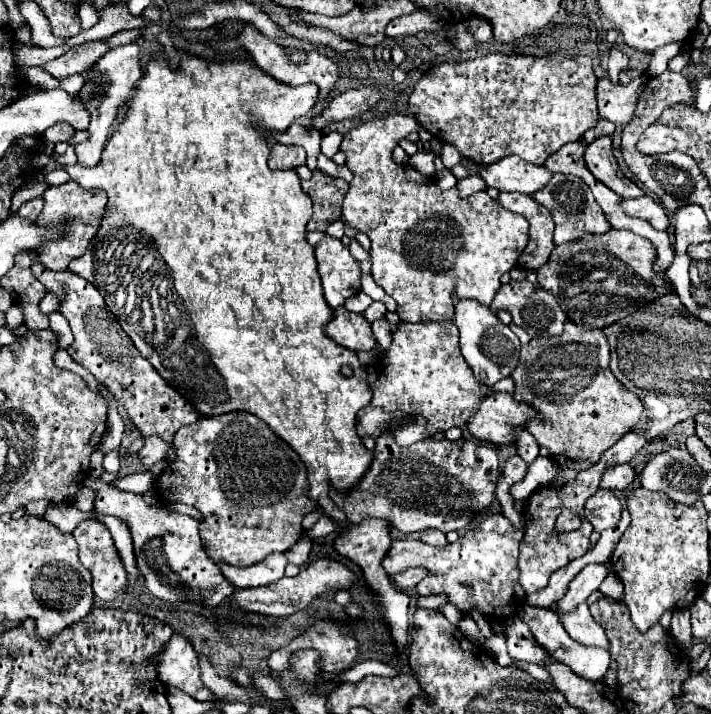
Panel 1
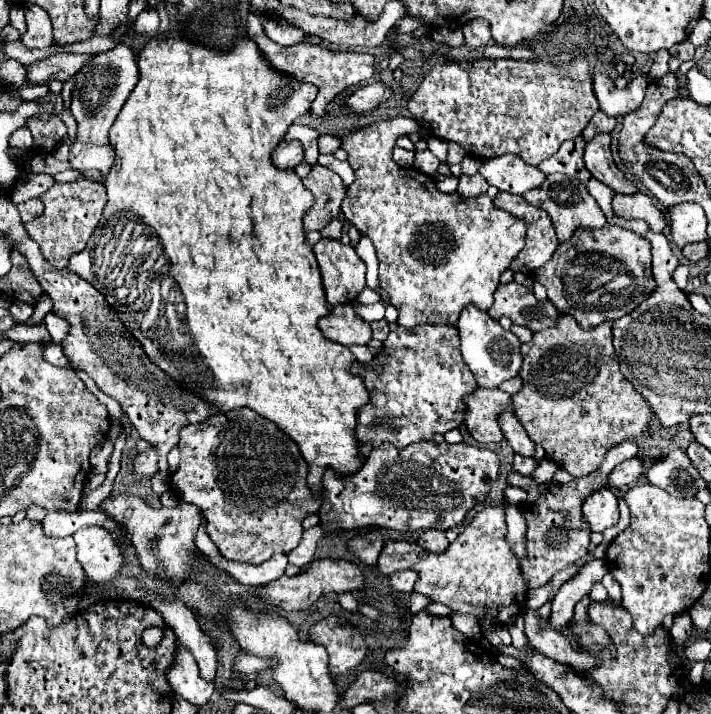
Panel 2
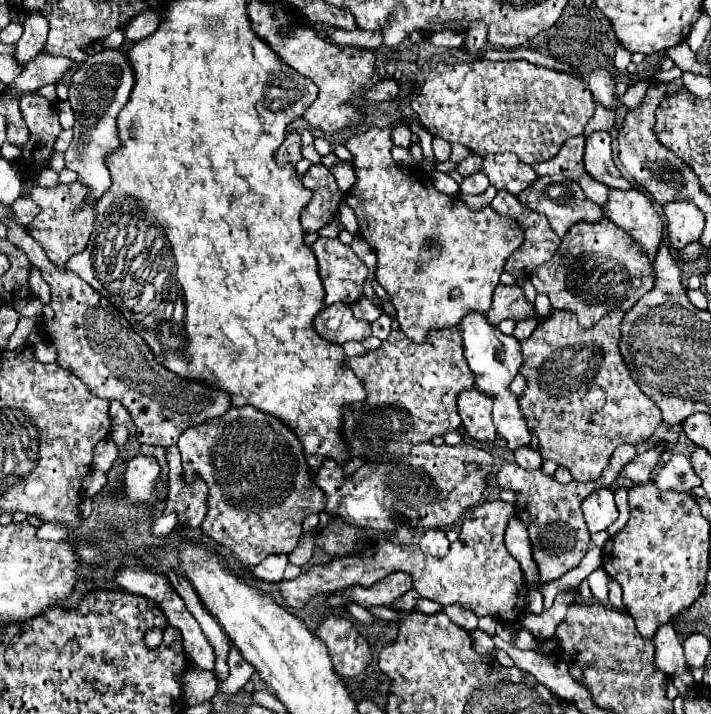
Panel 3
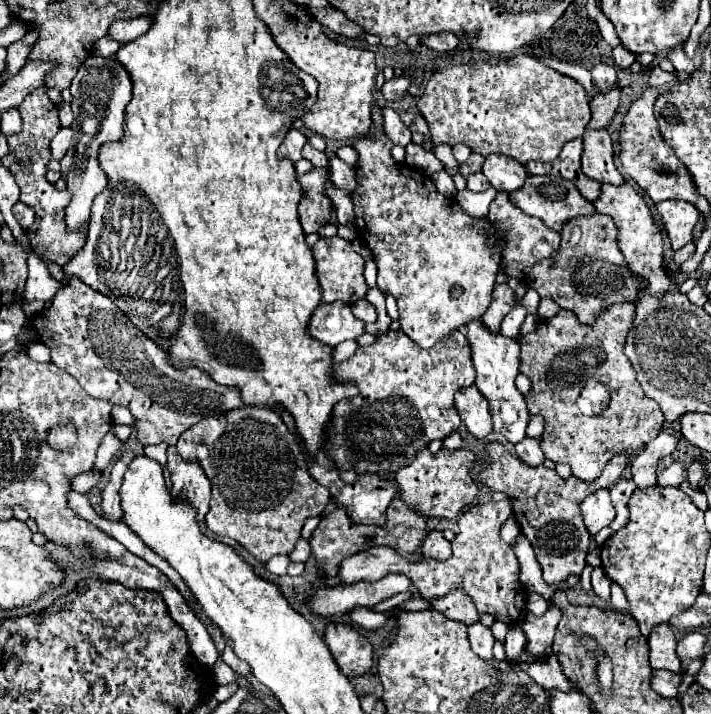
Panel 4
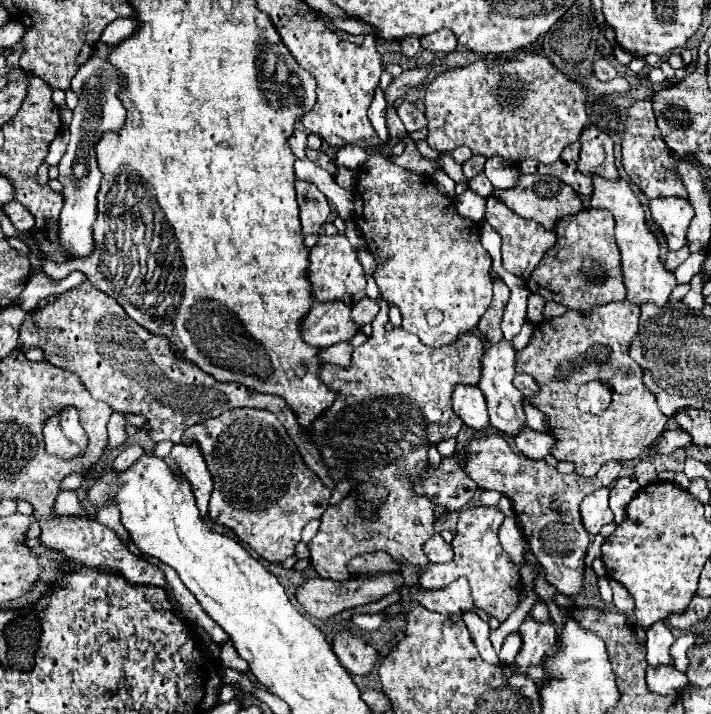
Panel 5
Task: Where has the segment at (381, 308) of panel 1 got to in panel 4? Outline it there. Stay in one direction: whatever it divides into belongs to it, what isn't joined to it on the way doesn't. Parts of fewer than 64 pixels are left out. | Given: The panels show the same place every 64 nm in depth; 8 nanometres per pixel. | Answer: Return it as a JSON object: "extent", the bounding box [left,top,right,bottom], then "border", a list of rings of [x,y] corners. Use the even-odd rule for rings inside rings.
{"extent":[352,298,378,322],"border":[[[366,298],[358,300],[356,304],[352,304],[352,314],[354,314],[358,320],[362,320],[362,322],[376,322],[376,316],[378,316],[374,304],[370,304]]]}

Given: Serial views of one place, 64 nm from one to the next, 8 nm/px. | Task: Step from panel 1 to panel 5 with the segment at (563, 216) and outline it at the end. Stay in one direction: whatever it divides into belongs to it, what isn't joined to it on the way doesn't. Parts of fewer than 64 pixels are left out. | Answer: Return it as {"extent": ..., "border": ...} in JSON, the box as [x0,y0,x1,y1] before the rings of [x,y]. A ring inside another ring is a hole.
{"extent":[494,174,584,230],"border":[[[538,174],[536,176],[520,176],[518,184],[514,188],[494,190],[494,198],[500,198],[514,214],[528,218],[528,220],[536,220],[538,224],[542,224],[548,230],[554,228],[558,218],[584,210],[578,194],[568,184],[564,184],[562,180],[558,180],[554,176],[538,176]]]}

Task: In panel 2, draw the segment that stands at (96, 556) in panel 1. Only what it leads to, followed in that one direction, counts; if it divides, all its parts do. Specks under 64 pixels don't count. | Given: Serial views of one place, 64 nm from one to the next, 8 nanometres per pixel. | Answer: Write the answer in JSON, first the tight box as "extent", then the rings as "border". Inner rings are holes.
{"extent":[74,526,122,586],"border":[[[98,526],[80,528],[74,534],[74,540],[78,548],[78,562],[86,576],[98,586],[110,586],[122,566],[120,550],[116,548],[110,532]]]}

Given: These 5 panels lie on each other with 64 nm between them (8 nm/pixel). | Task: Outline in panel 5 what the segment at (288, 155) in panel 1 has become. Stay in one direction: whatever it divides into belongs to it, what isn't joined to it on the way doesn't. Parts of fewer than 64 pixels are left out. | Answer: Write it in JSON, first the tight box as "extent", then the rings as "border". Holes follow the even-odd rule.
{"extent":[288,130,308,160],"border":[[[296,130],[296,132],[290,136],[290,140],[288,140],[292,152],[294,152],[296,158],[300,158],[300,160],[306,158],[306,138],[308,138],[308,134],[306,134],[304,130]]]}

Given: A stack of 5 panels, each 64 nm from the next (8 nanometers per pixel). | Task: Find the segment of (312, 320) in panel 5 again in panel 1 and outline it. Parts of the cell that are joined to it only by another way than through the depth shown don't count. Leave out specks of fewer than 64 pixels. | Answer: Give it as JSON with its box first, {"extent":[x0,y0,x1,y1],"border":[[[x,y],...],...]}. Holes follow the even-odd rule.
{"extent":[324,306,376,352],"border":[[[344,306],[334,310],[334,318],[326,324],[324,330],[328,338],[332,338],[336,344],[354,352],[372,350],[376,344],[370,324],[364,320],[364,316],[350,312]]]}

